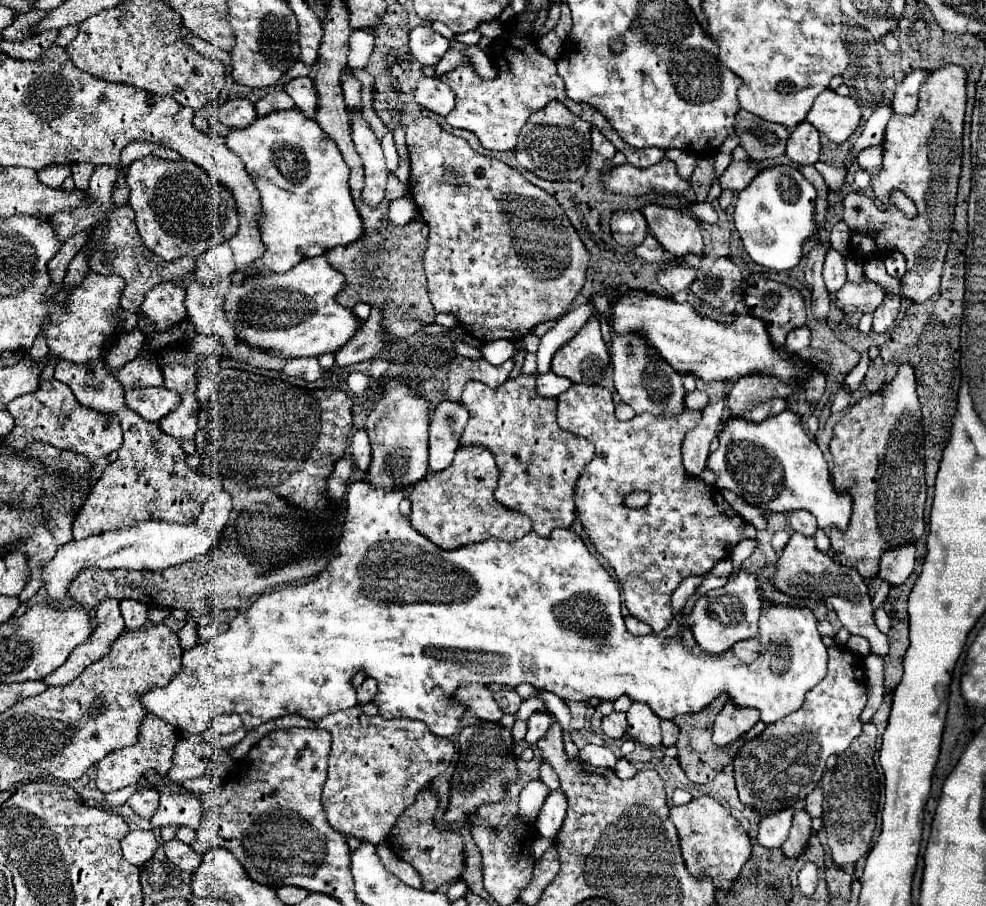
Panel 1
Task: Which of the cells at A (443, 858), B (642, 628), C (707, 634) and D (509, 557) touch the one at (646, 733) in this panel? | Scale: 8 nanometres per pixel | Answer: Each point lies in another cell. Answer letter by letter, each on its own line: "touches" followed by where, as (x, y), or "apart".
A: apart
B: apart
C: apart
D: touches (649, 708)

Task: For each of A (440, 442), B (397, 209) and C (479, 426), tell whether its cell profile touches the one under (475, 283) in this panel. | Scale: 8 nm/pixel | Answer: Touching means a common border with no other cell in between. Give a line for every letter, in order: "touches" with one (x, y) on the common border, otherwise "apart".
A: apart
B: touches (414, 202)
C: apart

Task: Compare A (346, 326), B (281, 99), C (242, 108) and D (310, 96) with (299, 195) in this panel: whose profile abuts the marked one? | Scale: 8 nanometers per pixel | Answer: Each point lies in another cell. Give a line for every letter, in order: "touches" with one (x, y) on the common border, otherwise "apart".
A: touches (290, 268)
B: touches (276, 111)
C: touches (243, 128)
D: touches (304, 116)

